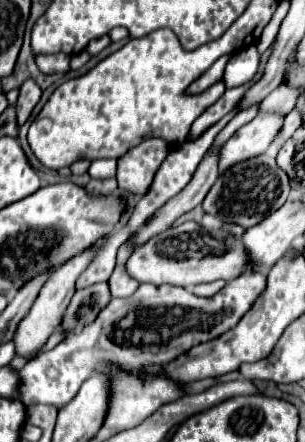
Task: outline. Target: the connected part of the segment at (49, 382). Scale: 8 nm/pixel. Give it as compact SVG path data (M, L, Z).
M244 272L226 282L212 298L198 298L186 288L170 284L140 284L132 296L112 298L92 324L66 336L56 348L30 360L20 370L22 402L24 406L54 404L60 410L78 394L82 382L98 374L104 366L162 366L188 352L192 346L214 340L234 328L264 288L264 272Z

